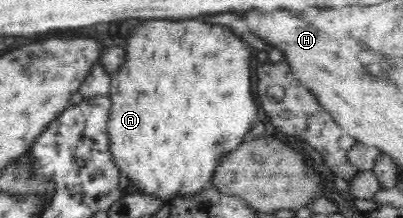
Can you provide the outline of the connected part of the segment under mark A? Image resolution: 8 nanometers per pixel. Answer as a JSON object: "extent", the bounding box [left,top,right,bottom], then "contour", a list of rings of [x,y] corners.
{"extent":[107,19,259,199],"contour":[[[197,19],[143,21],[135,26],[127,39],[125,63],[119,69],[125,73],[110,74],[111,85],[107,93],[112,101],[108,119],[111,137],[109,150],[111,160],[115,160],[115,167],[129,177],[131,185],[143,191],[141,194],[155,196],[155,199],[171,199],[185,193],[195,195],[195,191],[204,191],[203,187],[211,181],[221,157],[237,148],[243,141],[243,135],[251,129],[251,123],[257,121],[259,109],[251,97],[249,65],[251,55],[247,43],[243,43],[227,27],[209,25]]]}

